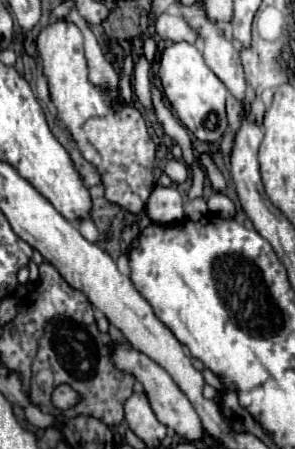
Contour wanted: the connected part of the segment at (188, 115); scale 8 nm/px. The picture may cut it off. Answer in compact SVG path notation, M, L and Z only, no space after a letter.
M173 43L161 53L159 63L159 79L163 85L163 93L169 99L171 107L175 109L177 117L183 125L199 139L199 141L219 141L227 129L227 115L225 115L225 101L227 101L227 87L221 79L205 65L201 51L191 43Z

